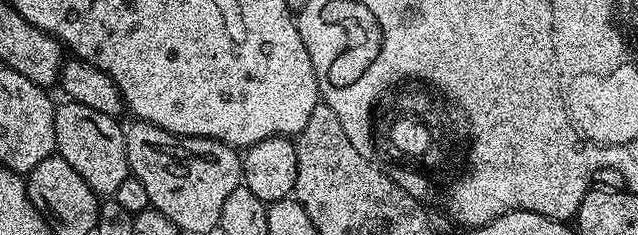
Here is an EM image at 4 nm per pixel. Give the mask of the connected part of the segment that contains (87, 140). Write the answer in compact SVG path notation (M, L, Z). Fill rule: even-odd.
M69 100L55 105L54 127L56 128L56 152L92 188L99 196L112 196L124 180L131 177L126 151L126 131L118 118L104 116L104 112L95 112L85 104L76 104Z

